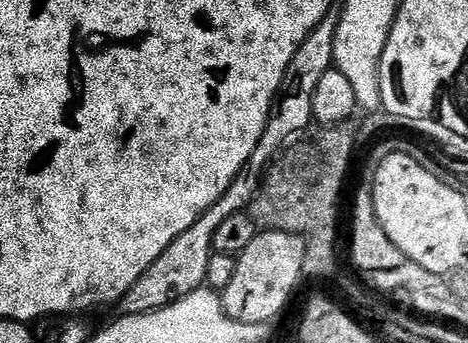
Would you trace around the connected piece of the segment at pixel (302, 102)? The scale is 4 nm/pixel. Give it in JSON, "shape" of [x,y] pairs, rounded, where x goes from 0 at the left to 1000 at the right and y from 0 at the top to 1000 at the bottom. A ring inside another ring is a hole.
{"shape":[[[694,52],[656,99],[652,120],[643,120],[635,155],[626,155],[626,166],[600,224],[600,248],[588,274],[583,332],[573,344],[553,426],[536,449],[534,493],[513,499],[509,516],[496,528],[489,554],[479,569],[468,571],[466,586],[419,650],[404,668],[395,668],[395,679],[380,685],[357,717],[353,738],[344,738],[344,749],[335,749],[293,808],[288,825],[274,840],[271,857],[261,863],[259,872],[265,895],[261,904],[269,915],[299,918],[301,913],[333,907],[353,889],[361,889],[370,875],[385,872],[389,860],[402,860],[406,848],[417,848],[423,837],[436,834],[440,813],[434,810],[442,802],[442,776],[451,767],[451,743],[455,746],[451,717],[455,679],[464,668],[464,656],[472,656],[472,644],[481,644],[481,633],[513,624],[534,601],[538,580],[545,574],[545,560],[553,554],[556,501],[573,484],[575,466],[581,461],[583,426],[579,429],[579,417],[588,417],[585,423],[603,420],[607,402],[620,397],[624,382],[641,382],[667,367],[665,321],[669,318],[673,251],[677,236],[686,236],[686,224],[697,207],[709,204],[716,178],[716,70],[718,58],[714,52]]]}

